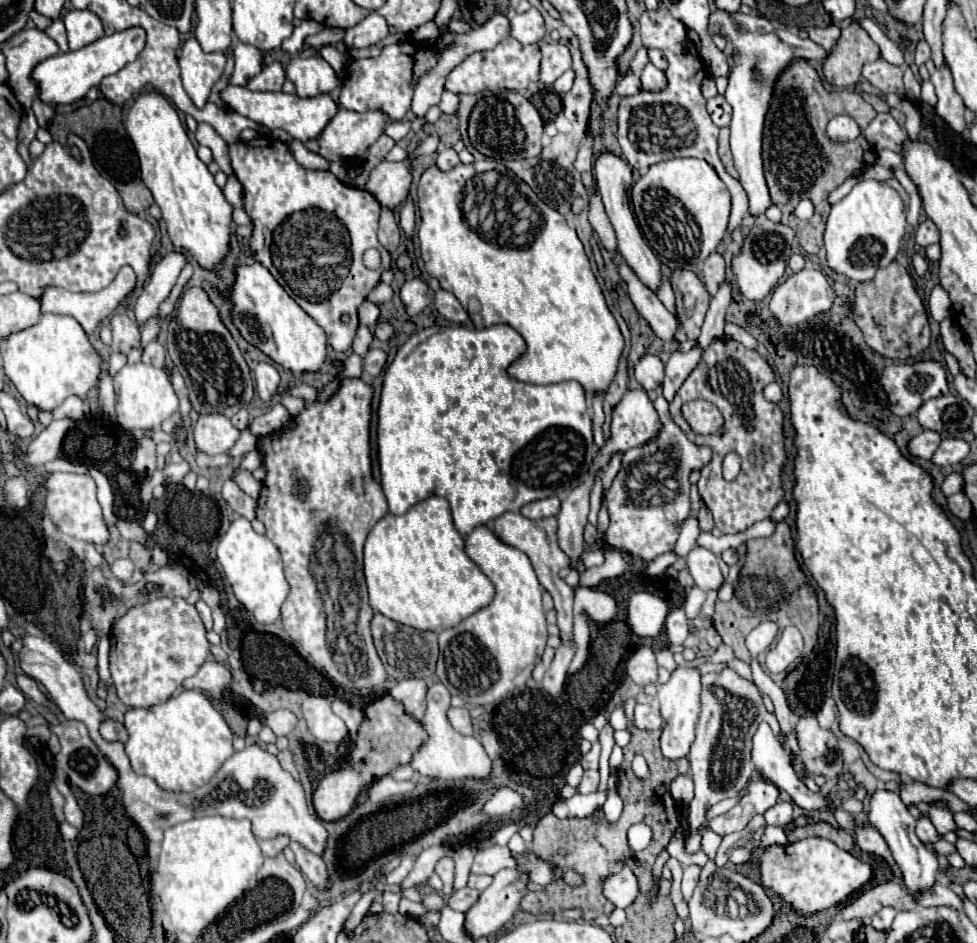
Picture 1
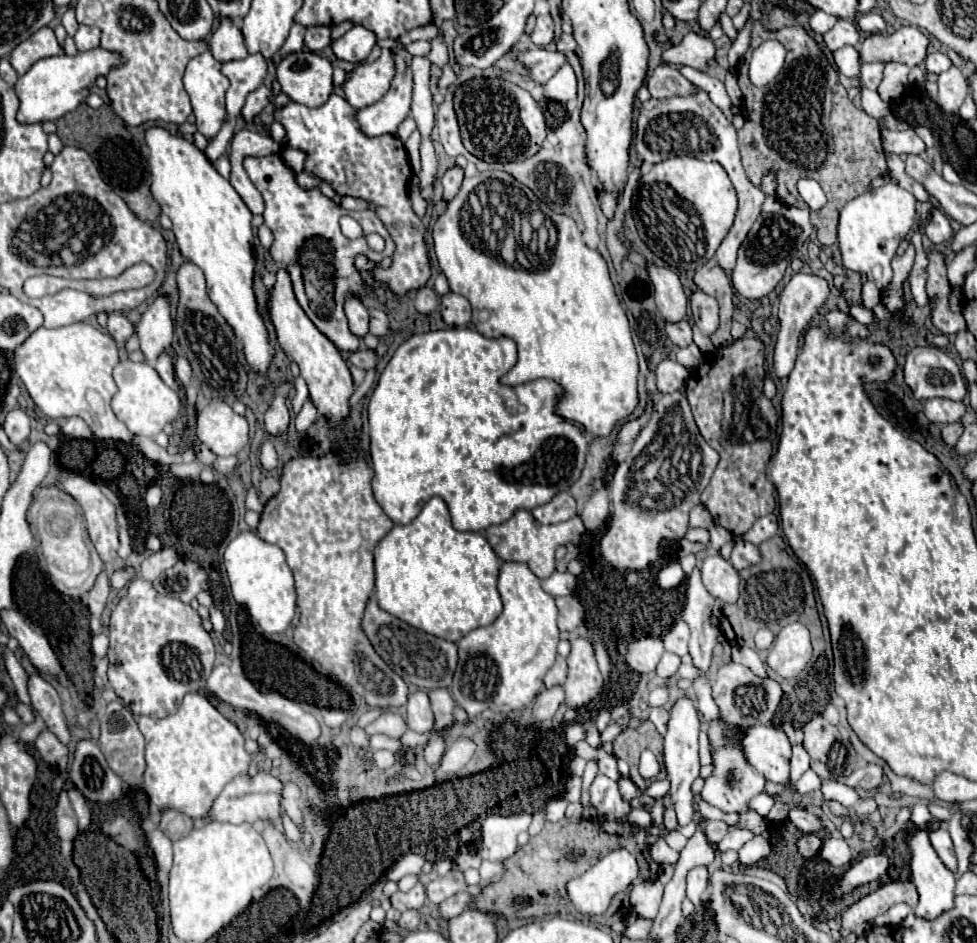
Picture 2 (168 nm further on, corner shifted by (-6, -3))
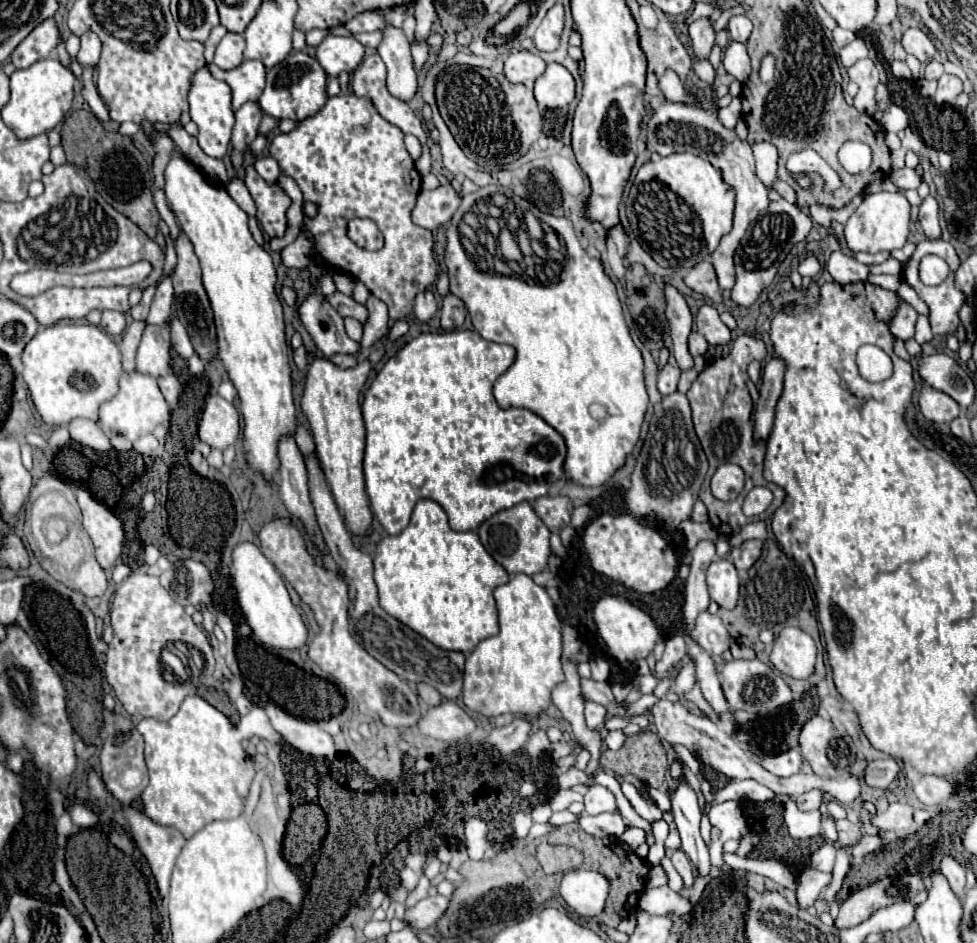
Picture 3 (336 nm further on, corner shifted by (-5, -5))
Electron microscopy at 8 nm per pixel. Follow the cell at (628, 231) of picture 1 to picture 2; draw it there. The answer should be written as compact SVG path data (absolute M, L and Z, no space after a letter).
M652 264L648 266L648 274L656 288L656 306L664 316L664 320L670 324L686 320L688 298L682 290L682 284L676 272L672 272L670 268L658 268Z

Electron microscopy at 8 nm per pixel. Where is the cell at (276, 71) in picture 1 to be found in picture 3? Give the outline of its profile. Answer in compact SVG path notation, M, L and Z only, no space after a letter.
M247 102L235 112L235 126L233 126L233 136L231 136L231 144L233 144L231 158L233 158L235 168L243 164L243 152L255 140L261 118L263 118L263 112L257 102Z

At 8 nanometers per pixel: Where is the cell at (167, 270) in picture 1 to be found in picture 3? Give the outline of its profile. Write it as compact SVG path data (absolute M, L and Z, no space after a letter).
M147 324L141 336L141 360L137 350L137 370L147 372L151 376L163 376L171 370L171 344L169 344L169 328Z

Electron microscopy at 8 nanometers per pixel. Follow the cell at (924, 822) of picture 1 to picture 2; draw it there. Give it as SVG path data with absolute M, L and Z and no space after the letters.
M938 828L934 832L930 832L930 844L936 850L936 854L940 856L940 860L944 862L944 866L952 872L956 872L958 862L956 862L956 854L954 854L954 846L952 846L952 838L948 834L946 828Z

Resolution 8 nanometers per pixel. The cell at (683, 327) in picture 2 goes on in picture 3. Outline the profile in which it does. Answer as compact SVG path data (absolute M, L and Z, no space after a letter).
M691 332L691 336L689 336L689 352L693 356L697 356L697 354L705 354L705 350L707 350L707 340L699 332Z

